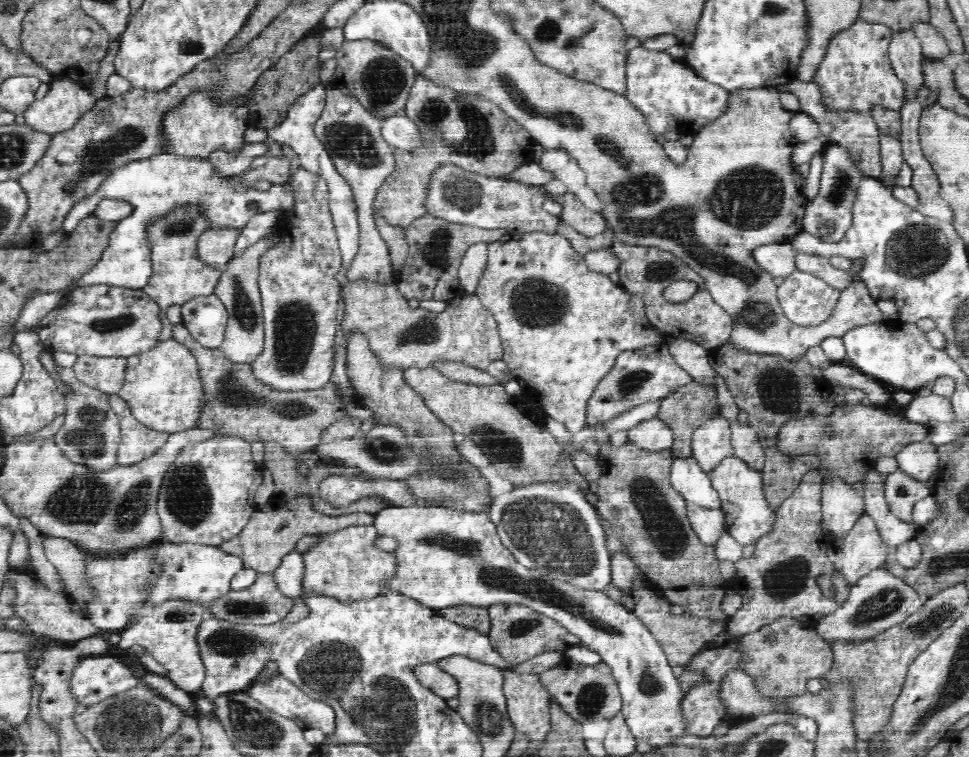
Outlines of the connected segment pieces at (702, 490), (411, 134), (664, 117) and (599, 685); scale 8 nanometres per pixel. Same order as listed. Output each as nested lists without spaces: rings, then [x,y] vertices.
[[[674,457],[670,477],[671,485],[685,501],[702,508],[720,509],[719,492],[714,490],[710,474],[700,469],[694,457]]]
[[[403,112],[382,121],[381,135],[390,146],[402,152],[410,152],[421,146],[420,131]]]
[[[642,44],[633,48],[627,57],[624,96],[644,115],[654,136],[665,136],[665,132],[696,136],[702,127],[714,122],[730,106],[727,103],[730,91],[726,88],[704,80],[683,61],[665,52],[648,51]]]
[[[566,660],[545,672],[537,674],[544,688],[555,697],[560,708],[564,709],[576,722],[586,720],[606,720],[614,718],[621,712],[622,697],[611,668],[604,662],[595,665],[585,665]]]

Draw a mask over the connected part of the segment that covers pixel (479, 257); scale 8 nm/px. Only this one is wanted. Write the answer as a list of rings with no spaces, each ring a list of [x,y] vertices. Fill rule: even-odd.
[[[487,243],[472,244],[462,257],[459,268],[459,281],[467,294],[475,294],[478,281],[487,267]]]

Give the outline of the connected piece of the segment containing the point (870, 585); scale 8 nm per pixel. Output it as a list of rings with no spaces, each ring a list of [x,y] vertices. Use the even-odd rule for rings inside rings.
[[[883,567],[872,570],[850,587],[848,598],[834,612],[817,619],[815,631],[828,644],[868,642],[887,628],[904,622],[924,604],[916,589]]]

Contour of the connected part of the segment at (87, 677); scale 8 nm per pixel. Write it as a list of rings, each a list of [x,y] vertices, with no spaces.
[[[86,656],[71,675],[70,694],[81,709],[134,688],[139,681],[128,666],[112,656]]]

